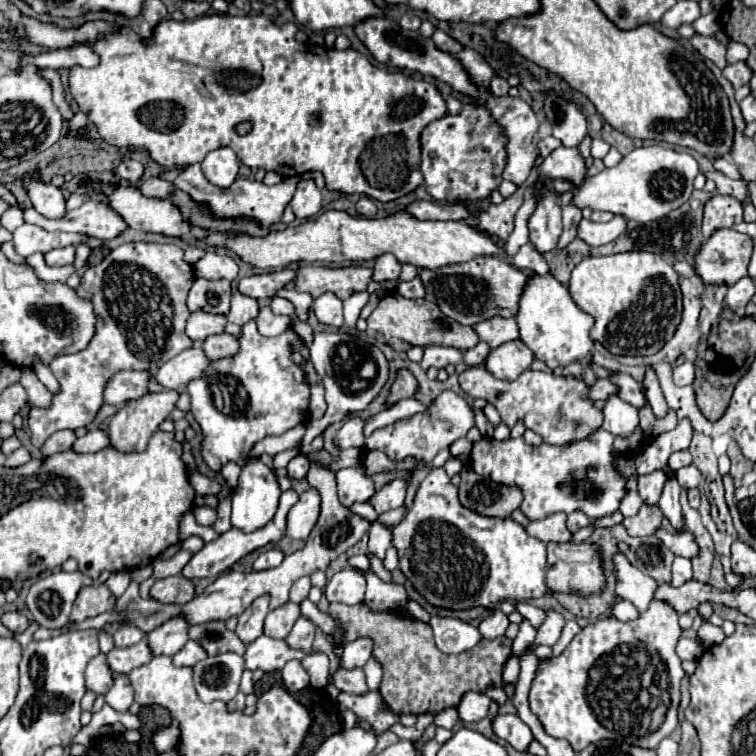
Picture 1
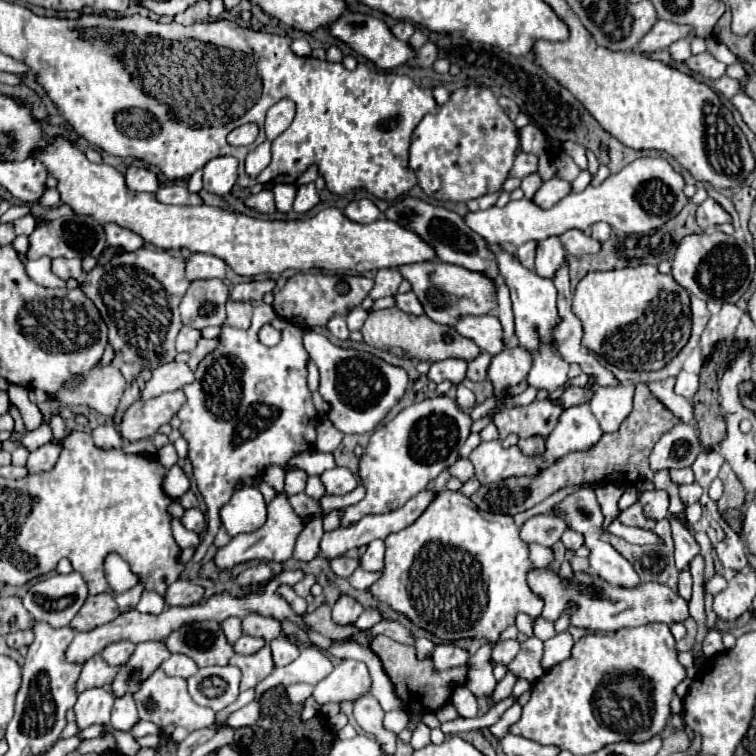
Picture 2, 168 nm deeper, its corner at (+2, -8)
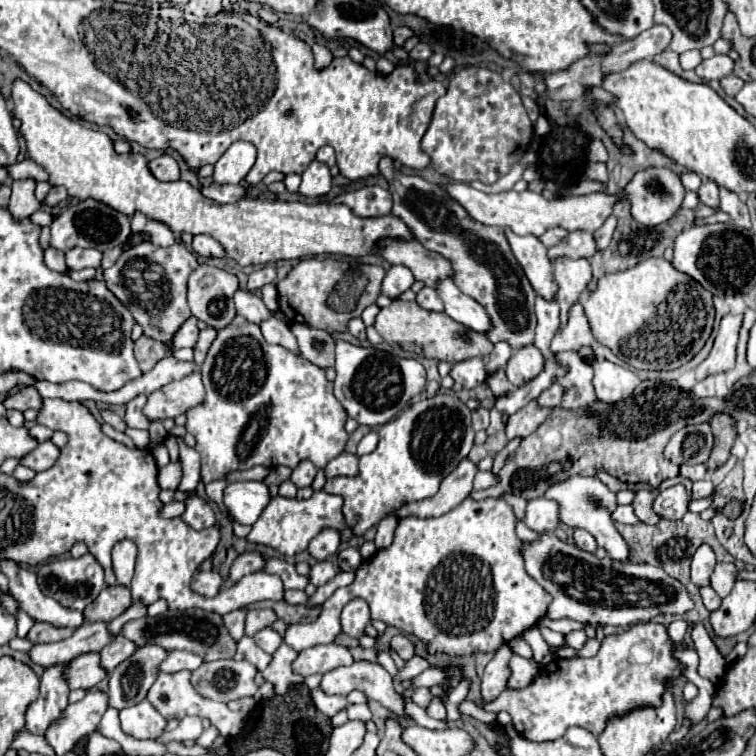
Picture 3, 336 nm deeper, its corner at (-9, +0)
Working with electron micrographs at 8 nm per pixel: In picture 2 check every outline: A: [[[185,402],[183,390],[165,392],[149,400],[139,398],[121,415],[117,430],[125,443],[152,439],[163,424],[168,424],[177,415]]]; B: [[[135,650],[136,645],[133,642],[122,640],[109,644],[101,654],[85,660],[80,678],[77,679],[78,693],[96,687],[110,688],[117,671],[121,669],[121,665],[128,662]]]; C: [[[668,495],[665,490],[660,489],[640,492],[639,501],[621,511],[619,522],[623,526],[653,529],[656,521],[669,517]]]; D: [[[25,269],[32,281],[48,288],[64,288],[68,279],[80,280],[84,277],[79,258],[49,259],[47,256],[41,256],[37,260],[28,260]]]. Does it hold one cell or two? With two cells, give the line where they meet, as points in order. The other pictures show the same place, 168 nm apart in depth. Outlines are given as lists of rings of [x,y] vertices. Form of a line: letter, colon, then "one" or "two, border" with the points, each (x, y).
A: one
B: two, border (101, 654), (110, 665), (120, 665)
C: two, border (639, 501), (642, 512), (648, 518), (655, 521)
D: two, border (51, 259), (51, 270), (65, 281)

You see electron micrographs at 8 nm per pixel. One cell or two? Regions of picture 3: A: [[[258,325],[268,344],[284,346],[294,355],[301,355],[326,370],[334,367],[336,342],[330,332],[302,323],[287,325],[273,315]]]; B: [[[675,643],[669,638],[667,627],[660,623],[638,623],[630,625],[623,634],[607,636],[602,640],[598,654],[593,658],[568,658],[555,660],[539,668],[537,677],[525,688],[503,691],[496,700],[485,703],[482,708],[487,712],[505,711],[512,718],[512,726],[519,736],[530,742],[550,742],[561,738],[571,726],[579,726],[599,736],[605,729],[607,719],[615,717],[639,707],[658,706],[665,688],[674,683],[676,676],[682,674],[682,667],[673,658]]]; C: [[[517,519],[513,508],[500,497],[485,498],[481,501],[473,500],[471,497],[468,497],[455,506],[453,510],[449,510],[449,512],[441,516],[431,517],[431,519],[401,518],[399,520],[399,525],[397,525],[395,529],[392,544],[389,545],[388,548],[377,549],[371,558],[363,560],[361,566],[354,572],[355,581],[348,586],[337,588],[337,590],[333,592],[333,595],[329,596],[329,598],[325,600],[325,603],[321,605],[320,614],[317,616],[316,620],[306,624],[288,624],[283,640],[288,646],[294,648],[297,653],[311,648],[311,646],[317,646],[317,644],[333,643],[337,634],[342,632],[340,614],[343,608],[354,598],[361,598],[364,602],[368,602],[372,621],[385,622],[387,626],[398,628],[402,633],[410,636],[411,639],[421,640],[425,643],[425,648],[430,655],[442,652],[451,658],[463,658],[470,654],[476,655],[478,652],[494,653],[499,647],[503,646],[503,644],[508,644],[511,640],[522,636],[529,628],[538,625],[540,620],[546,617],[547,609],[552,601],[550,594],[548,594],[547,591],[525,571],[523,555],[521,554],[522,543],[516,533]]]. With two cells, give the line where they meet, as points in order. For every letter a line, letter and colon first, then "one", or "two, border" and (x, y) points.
A: two, border (290, 325), (290, 332), (297, 343), (298, 354)
B: one
C: one

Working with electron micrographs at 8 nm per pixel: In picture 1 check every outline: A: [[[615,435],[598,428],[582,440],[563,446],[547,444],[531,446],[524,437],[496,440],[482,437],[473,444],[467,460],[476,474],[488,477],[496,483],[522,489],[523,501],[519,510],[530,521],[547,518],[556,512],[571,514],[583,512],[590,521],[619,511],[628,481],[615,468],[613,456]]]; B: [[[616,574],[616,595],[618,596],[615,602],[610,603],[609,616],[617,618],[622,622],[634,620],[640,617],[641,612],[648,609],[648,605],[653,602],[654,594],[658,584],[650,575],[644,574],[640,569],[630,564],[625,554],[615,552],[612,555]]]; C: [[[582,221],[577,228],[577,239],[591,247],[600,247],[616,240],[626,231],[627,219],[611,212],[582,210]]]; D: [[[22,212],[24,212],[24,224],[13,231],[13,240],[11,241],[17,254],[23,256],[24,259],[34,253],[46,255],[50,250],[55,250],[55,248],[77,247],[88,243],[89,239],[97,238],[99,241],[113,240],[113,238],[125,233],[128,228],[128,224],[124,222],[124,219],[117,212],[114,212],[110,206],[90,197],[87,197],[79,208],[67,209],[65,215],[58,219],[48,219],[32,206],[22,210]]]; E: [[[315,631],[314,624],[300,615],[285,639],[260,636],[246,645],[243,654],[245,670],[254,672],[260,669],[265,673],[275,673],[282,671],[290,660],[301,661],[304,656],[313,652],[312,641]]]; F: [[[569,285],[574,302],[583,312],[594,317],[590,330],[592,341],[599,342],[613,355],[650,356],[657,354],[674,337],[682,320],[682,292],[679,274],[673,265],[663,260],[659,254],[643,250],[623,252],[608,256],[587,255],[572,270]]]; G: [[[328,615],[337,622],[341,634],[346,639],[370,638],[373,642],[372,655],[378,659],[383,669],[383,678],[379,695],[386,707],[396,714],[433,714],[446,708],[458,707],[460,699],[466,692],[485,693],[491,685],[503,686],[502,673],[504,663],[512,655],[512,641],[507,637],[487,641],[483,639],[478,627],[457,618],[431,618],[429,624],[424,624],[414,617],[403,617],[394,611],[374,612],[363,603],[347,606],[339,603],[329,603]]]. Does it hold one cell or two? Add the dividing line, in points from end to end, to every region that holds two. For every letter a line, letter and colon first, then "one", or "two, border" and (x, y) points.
A: one
B: two, border (618, 598), (629, 600), (639, 613)
C: two, border (614, 217), (605, 222), (583, 219)
D: two, border (24, 223), (40, 225), (49, 230), (85, 232), (91, 238)
E: two, border (284, 639), (291, 648), (299, 649), (306, 654)
F: one
G: two, border (429, 624), (435, 645), (446, 653), (465, 651), (482, 639)

